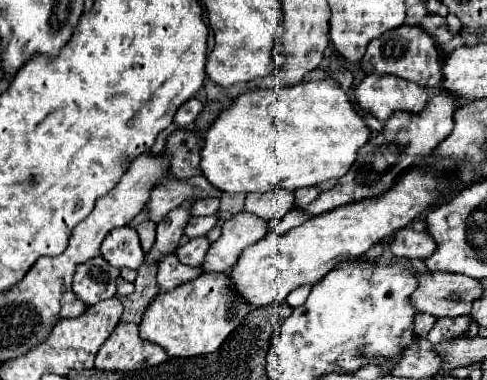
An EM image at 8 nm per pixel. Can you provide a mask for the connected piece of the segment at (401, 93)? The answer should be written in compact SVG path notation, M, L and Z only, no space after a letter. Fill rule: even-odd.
M367 75L355 93L355 101L379 121L387 121L395 111L419 113L429 101L427 89L395 75Z

